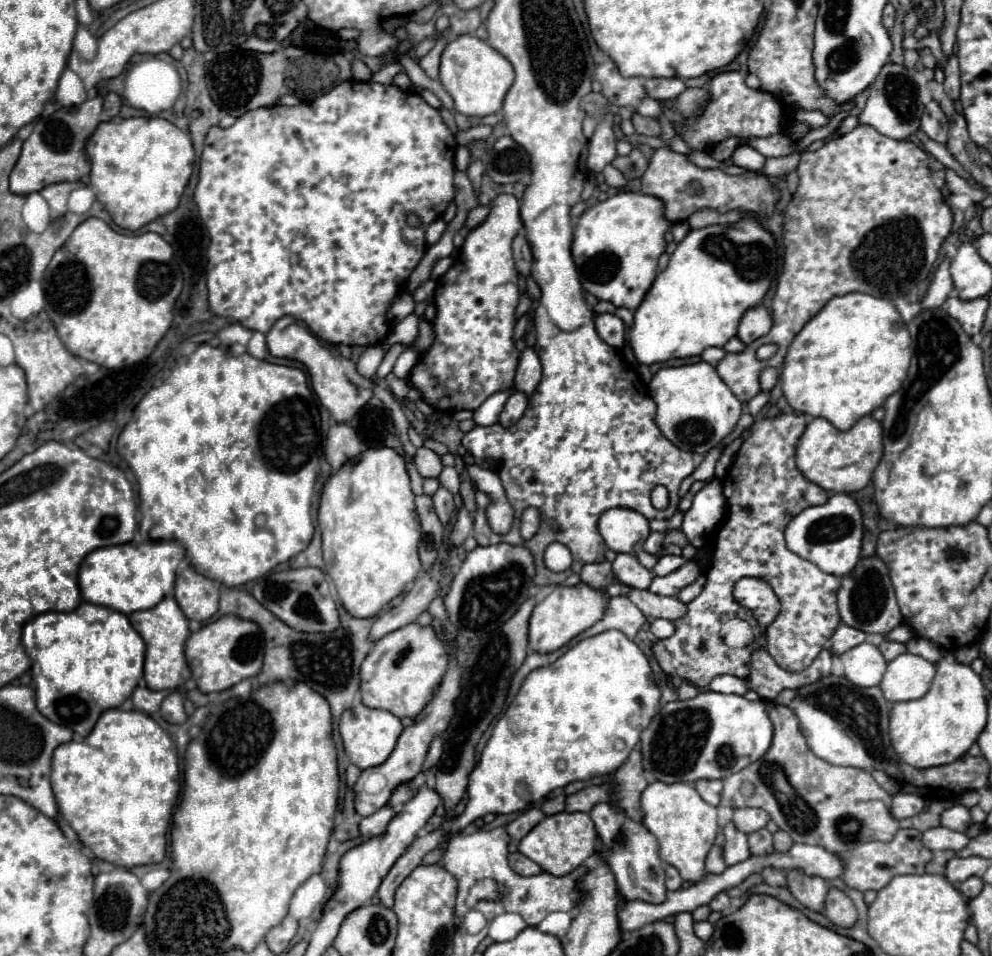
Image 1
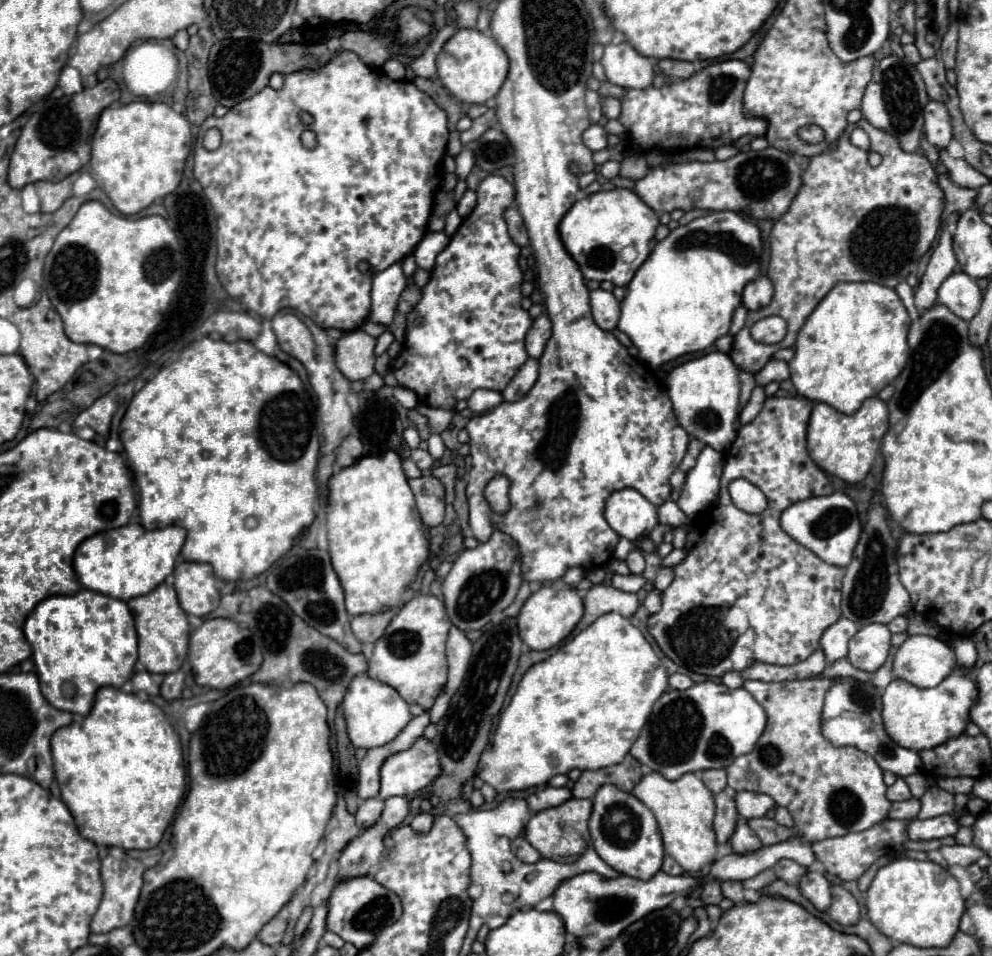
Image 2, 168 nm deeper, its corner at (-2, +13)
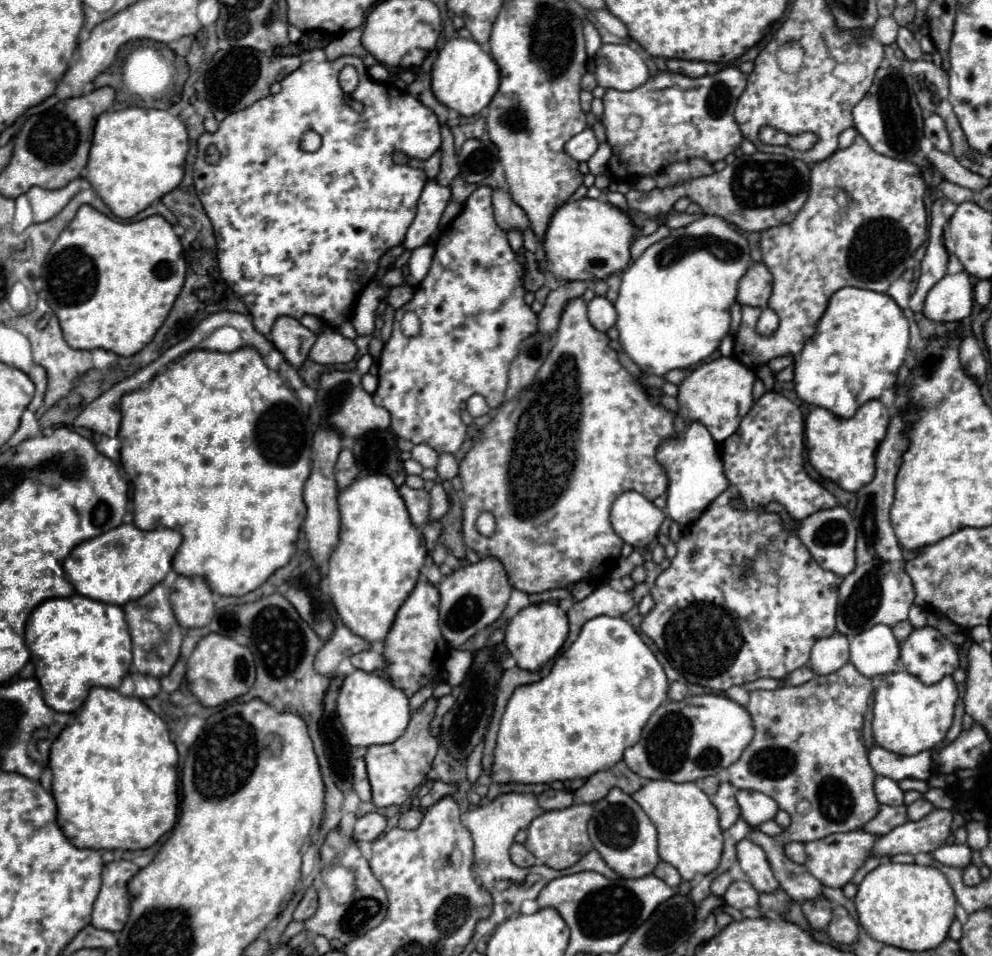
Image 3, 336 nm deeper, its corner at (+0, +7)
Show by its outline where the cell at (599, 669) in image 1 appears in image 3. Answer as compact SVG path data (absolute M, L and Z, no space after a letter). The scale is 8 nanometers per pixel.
M611 616L587 620L577 640L557 656L549 676L535 684L519 686L509 698L497 736L491 780L551 784L555 780L589 778L599 770L613 768L623 758L625 748L639 742L649 716L667 700L667 688L663 666L627 620Z

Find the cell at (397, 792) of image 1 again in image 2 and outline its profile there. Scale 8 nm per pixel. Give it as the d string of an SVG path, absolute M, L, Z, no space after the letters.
M419 738L413 748L393 754L381 768L381 790L379 798L391 796L415 796L419 790L429 786L441 772L435 744Z

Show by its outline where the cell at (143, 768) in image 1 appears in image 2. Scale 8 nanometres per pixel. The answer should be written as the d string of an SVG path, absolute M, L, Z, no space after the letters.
M105 686L97 692L93 710L81 724L73 722L53 734L51 752L61 798L71 810L83 838L123 850L147 850L161 842L185 794L185 766L179 734L159 706L139 700L135 694Z

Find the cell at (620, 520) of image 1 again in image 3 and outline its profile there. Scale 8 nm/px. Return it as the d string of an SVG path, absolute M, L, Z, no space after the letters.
M639 492L621 494L611 508L613 530L633 548L647 548L659 532L665 512Z

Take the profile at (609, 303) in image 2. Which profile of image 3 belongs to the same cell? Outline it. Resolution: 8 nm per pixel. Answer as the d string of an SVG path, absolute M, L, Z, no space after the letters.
M595 296L587 304L587 312L589 312L589 322L599 332L607 332L615 324L615 320L617 320L617 314L615 314L613 304L607 298L601 298L601 296Z

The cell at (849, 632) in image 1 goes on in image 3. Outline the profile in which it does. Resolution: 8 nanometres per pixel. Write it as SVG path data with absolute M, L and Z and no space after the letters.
M835 632L829 638L821 638L815 642L811 650L811 670L815 674L831 674L837 672L845 662L849 662L849 642L843 634Z

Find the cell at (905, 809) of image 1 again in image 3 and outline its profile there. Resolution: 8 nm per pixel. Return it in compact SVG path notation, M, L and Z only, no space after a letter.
M877 776L875 778L875 794L877 800L881 804L889 804L889 806L903 806L903 790L897 786L895 780L885 778L885 776Z

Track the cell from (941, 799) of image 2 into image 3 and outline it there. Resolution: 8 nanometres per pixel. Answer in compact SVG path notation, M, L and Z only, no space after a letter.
M917 800L917 802L913 802L913 804L907 806L907 818L909 818L909 820L921 820L921 818L925 818L933 808L935 808L935 806L933 806L931 802L927 802L927 800Z

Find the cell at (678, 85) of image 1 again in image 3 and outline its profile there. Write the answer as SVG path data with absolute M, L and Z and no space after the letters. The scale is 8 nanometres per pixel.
M667 60L667 68L673 72L681 72L691 78L699 78L707 74L705 62L689 62L689 60Z

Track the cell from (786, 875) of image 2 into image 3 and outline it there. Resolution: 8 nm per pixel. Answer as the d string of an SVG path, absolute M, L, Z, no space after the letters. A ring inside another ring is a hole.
M851 662L833 674L813 676L801 686L751 692L747 712L751 714L755 736L741 758L727 768L729 782L739 790L757 790L771 796L791 816L791 826L779 836L767 836L759 828L751 828L749 840L763 848L775 878L795 902L817 900L823 886L805 866L785 856L785 844L859 830L879 810L873 792L875 772L869 766L861 734L873 692L871 678L863 676ZM799 800L811 804L809 812L797 810Z

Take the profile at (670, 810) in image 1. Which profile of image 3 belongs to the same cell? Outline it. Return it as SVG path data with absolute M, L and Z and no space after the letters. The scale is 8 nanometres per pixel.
M649 780L633 794L633 800L645 810L659 832L661 860L675 866L685 882L689 882L695 874L709 874L719 866L723 852L719 812L695 782L677 784L671 780Z

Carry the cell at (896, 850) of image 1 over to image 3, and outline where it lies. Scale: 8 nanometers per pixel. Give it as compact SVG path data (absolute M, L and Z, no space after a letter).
M855 830L855 832L843 832L843 834L835 834L835 836L825 836L823 840L813 840L805 844L805 852L807 852L807 870L823 884L823 886L831 886L831 888L843 888L853 874L863 866L863 862L869 858L869 852L875 844L879 836L867 834L863 830Z

